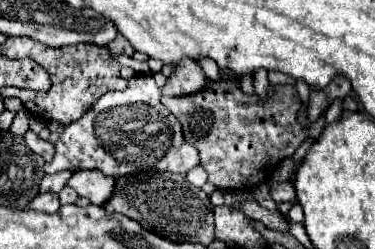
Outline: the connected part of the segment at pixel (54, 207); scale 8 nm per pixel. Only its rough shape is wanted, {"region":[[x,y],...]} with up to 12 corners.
{"region":[[53,192],[37,194],[29,208],[57,212],[59,198]]}

